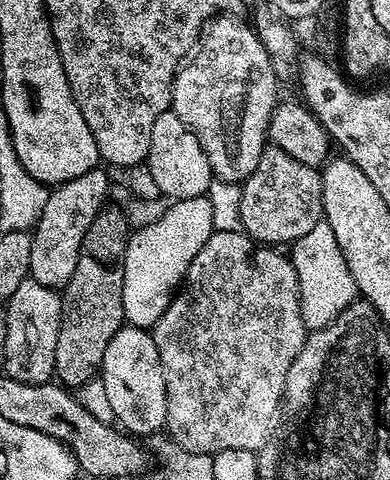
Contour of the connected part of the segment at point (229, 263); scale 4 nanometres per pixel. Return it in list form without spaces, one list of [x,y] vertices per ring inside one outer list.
[[[213,230],[210,240],[202,244],[202,249],[188,269],[188,276],[184,279],[177,295],[166,308],[166,312],[151,327],[150,333],[154,344],[158,348],[158,356],[162,360],[162,376],[166,376],[166,416],[168,425],[166,434],[176,441],[175,445],[187,453],[199,456],[211,456],[227,450],[254,450],[261,451],[269,442],[273,441],[278,430],[276,417],[281,417],[282,403],[284,402],[284,385],[286,384],[286,372],[290,372],[290,366],[304,347],[306,331],[302,320],[302,308],[300,307],[300,288],[298,276],[294,272],[294,264],[287,253],[279,254],[279,249],[267,244],[255,242],[247,234],[240,230],[234,232],[222,232]]]

